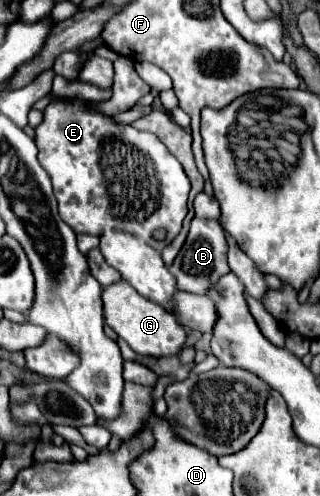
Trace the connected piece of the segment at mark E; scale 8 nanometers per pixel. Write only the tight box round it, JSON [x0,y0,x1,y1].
[35,99,189,251]

